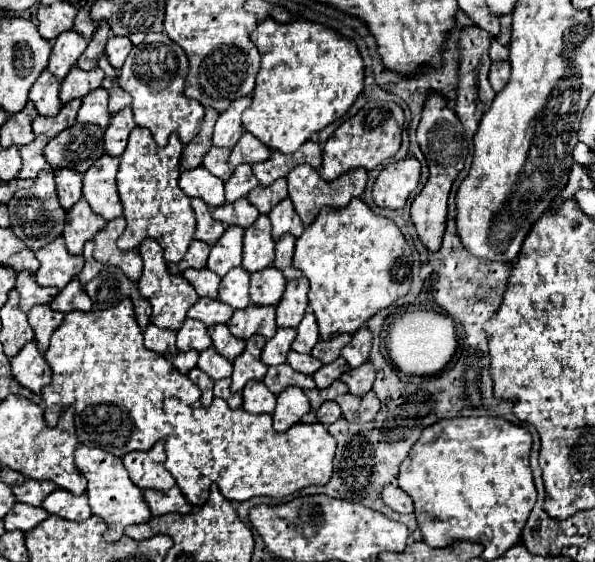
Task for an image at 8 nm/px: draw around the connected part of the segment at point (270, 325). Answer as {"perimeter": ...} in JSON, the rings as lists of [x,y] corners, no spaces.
{"perimeter":[[[249,305],[245,309],[237,309],[227,325],[231,335],[237,339],[249,339],[251,335],[263,335],[265,339],[271,339],[277,331],[275,307]]]}

